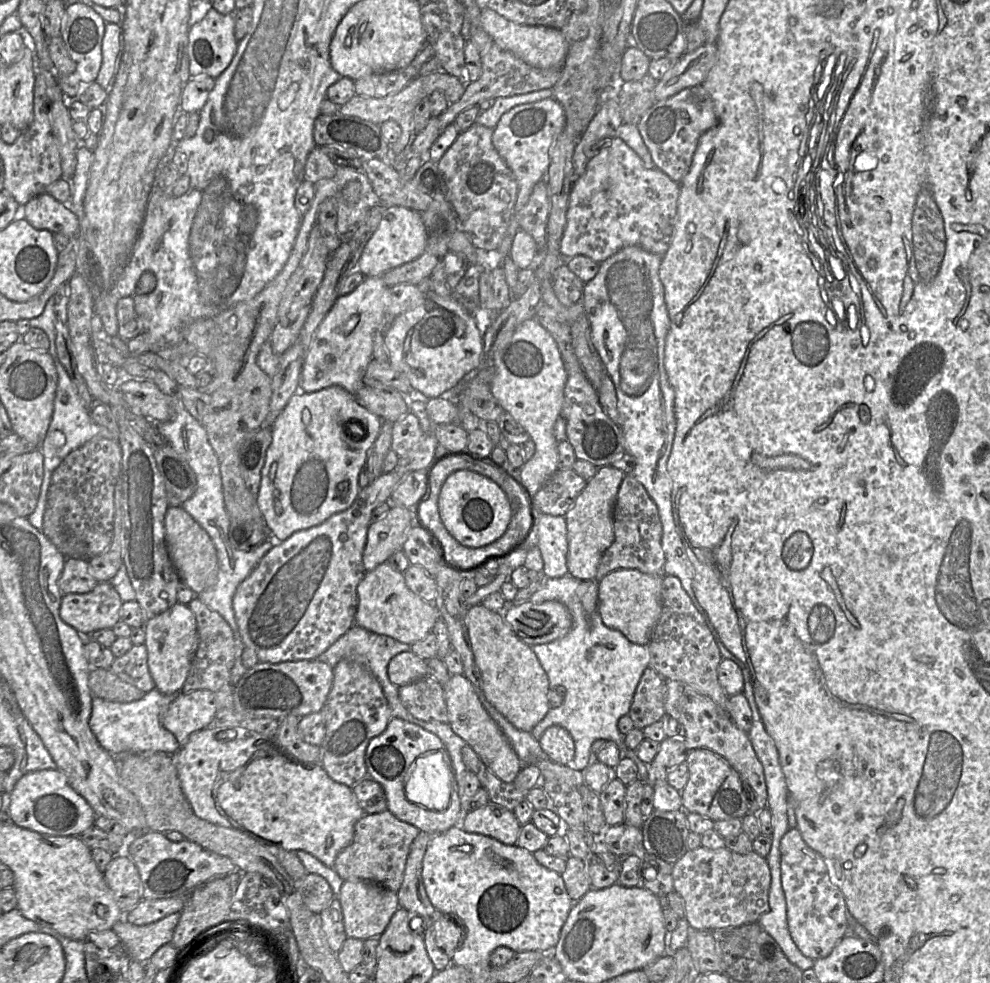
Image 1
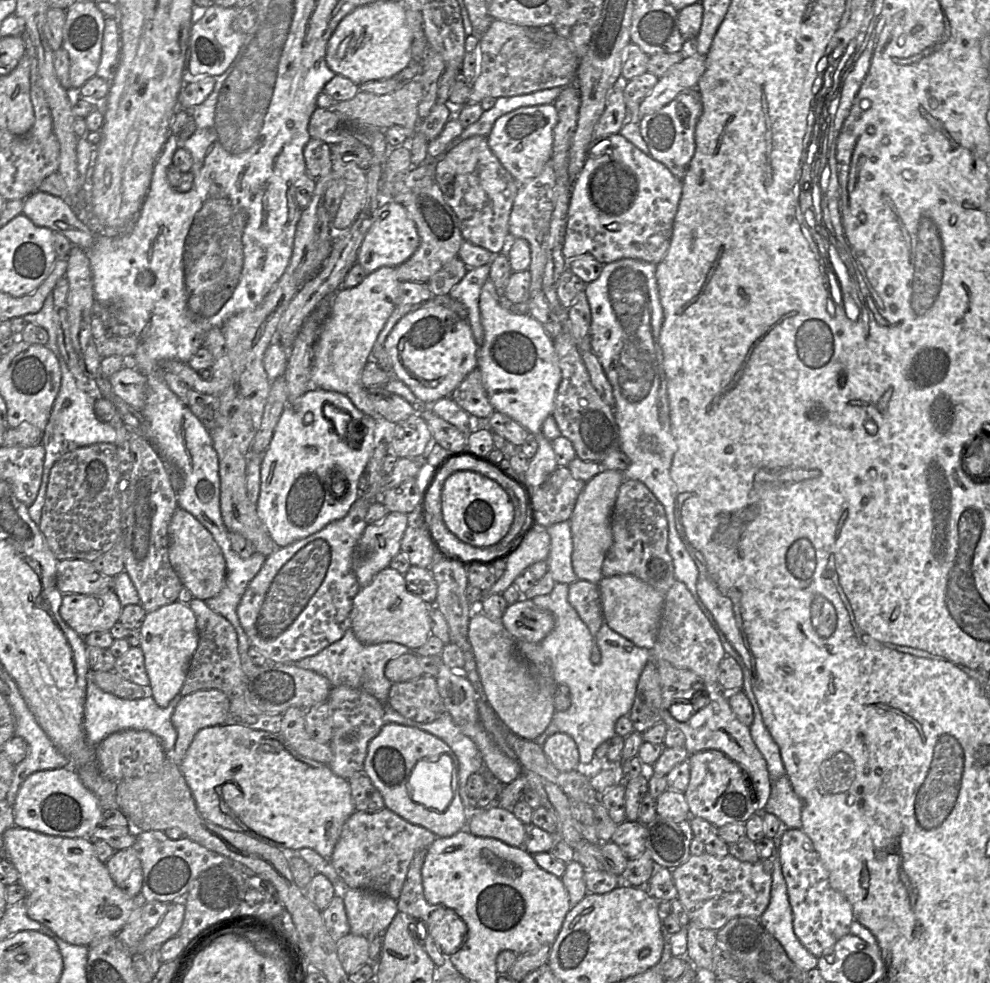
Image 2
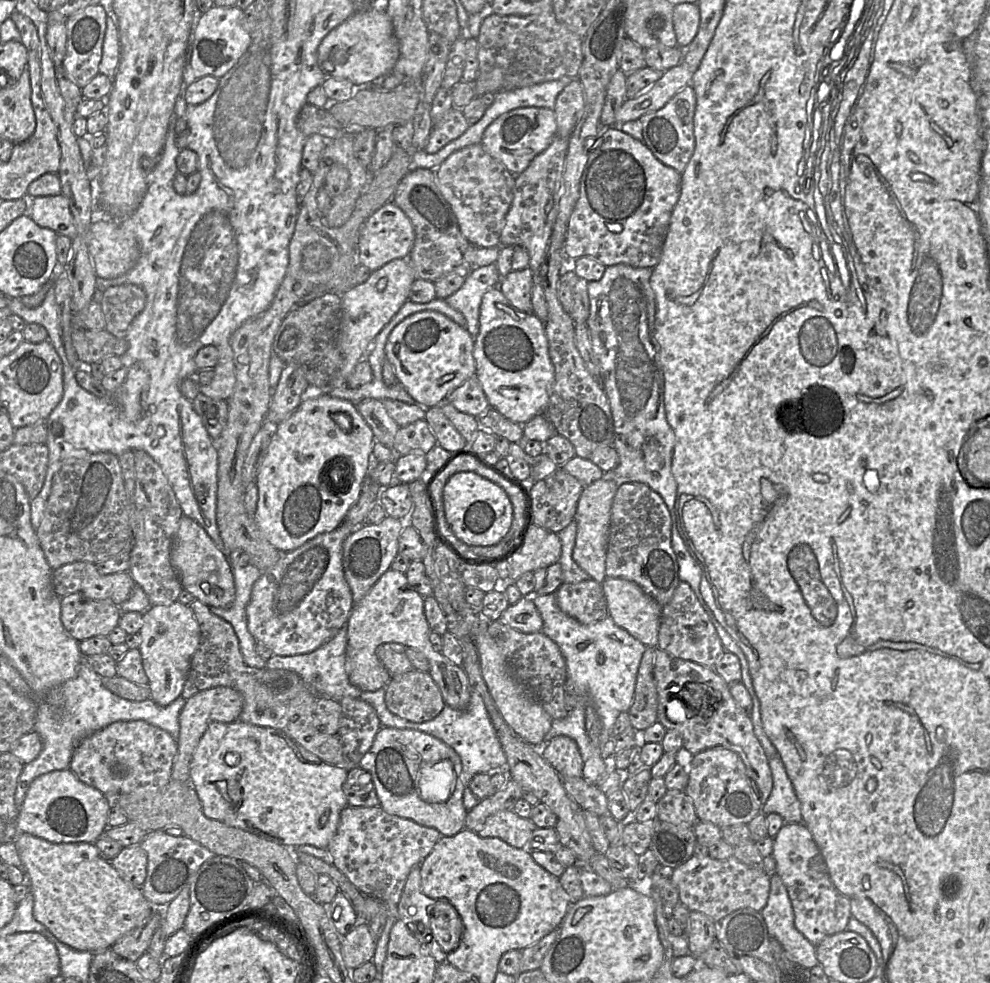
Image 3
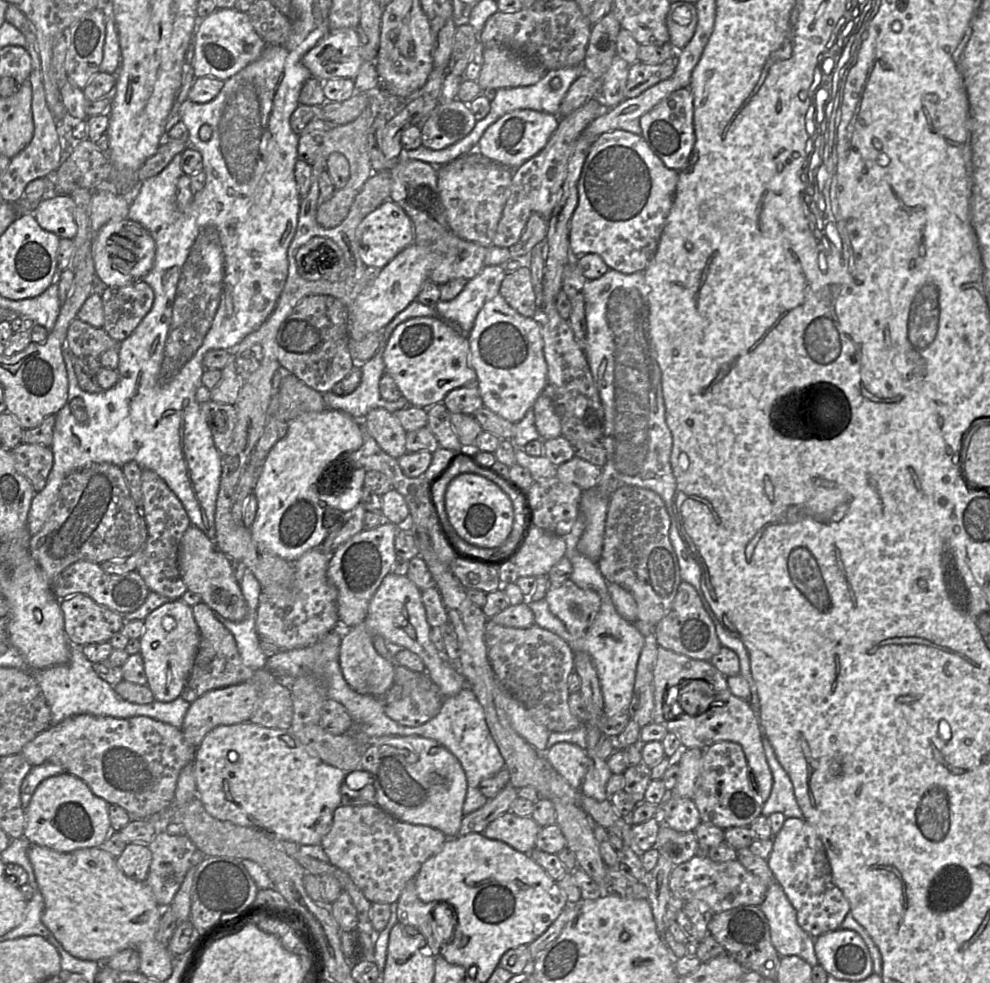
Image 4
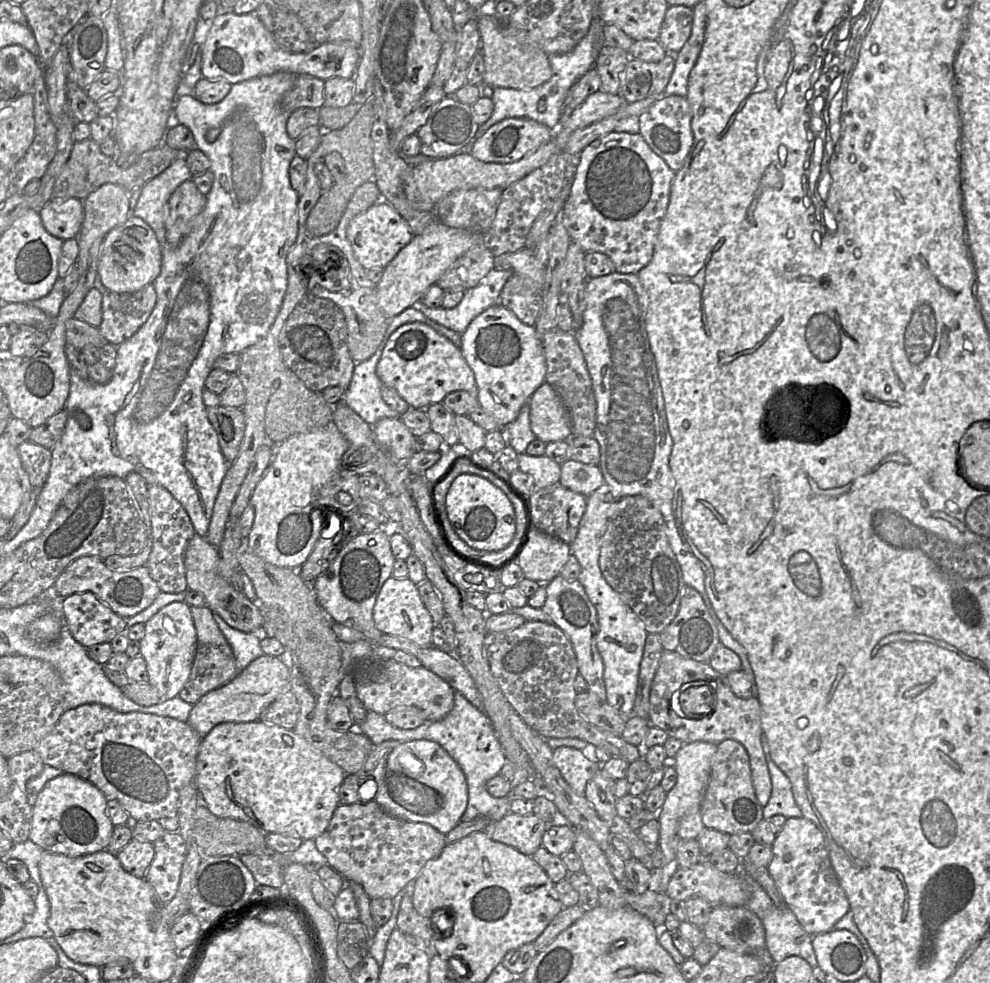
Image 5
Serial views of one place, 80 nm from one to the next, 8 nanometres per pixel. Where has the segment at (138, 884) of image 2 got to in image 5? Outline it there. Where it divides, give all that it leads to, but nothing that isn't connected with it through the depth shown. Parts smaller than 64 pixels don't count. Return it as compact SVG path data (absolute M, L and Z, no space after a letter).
M132 839L118 854L125 871L139 878L145 874L153 861L155 849L153 843Z

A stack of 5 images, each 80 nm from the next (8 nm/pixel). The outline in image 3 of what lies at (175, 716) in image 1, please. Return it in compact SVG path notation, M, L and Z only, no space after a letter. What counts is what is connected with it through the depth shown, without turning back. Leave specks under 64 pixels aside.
M214 687L203 690L185 701L179 714L179 736L176 740L178 751L172 768L172 779L180 782L189 782L190 764L194 751L211 723L232 723L239 719L243 707L242 695L229 687Z

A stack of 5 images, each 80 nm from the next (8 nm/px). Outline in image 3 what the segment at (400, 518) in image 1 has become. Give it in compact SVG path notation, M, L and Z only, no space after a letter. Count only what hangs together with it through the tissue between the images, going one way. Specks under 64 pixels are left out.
M386 515L376 524L363 524L357 527L344 540L342 553L343 571L350 587L354 604L362 600L381 575L391 568L391 564L398 554L398 539L404 526L405 521Z

